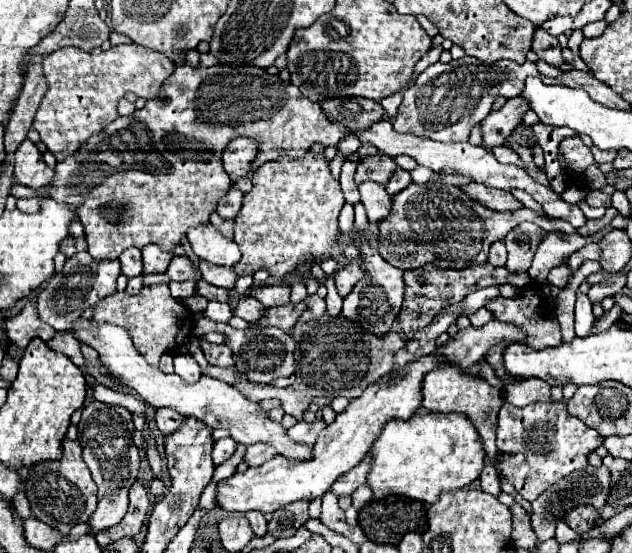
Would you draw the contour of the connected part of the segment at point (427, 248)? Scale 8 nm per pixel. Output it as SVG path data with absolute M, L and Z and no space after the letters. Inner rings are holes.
M412 183L392 197L390 215L378 225L380 255L398 269L418 269L426 263L438 265L442 269L464 269L466 265L486 263L490 245L502 241L510 233L510 229L514 229L522 221L532 221L546 233L576 233L570 223L558 219L552 221L550 217L538 215L536 211L526 207L514 213L492 211L466 197L466 193L462 193L462 189L458 187L442 183Z

